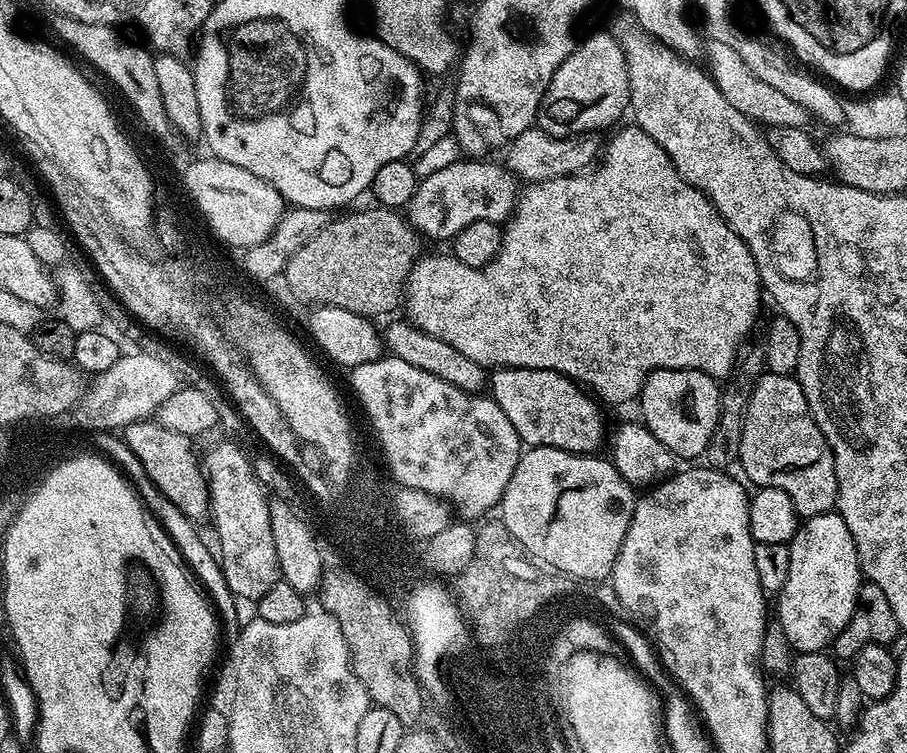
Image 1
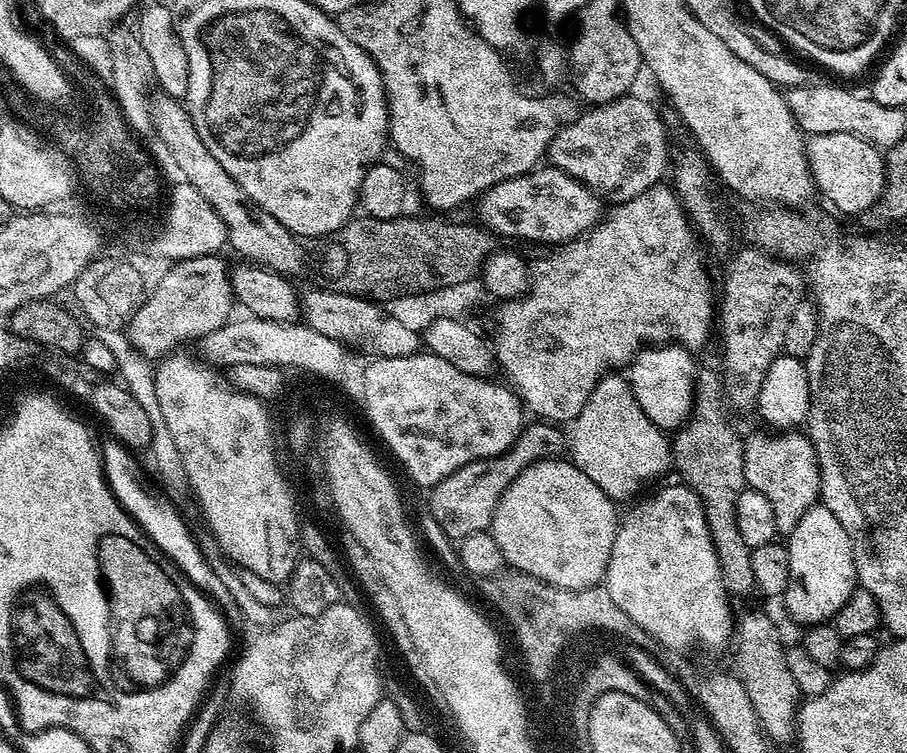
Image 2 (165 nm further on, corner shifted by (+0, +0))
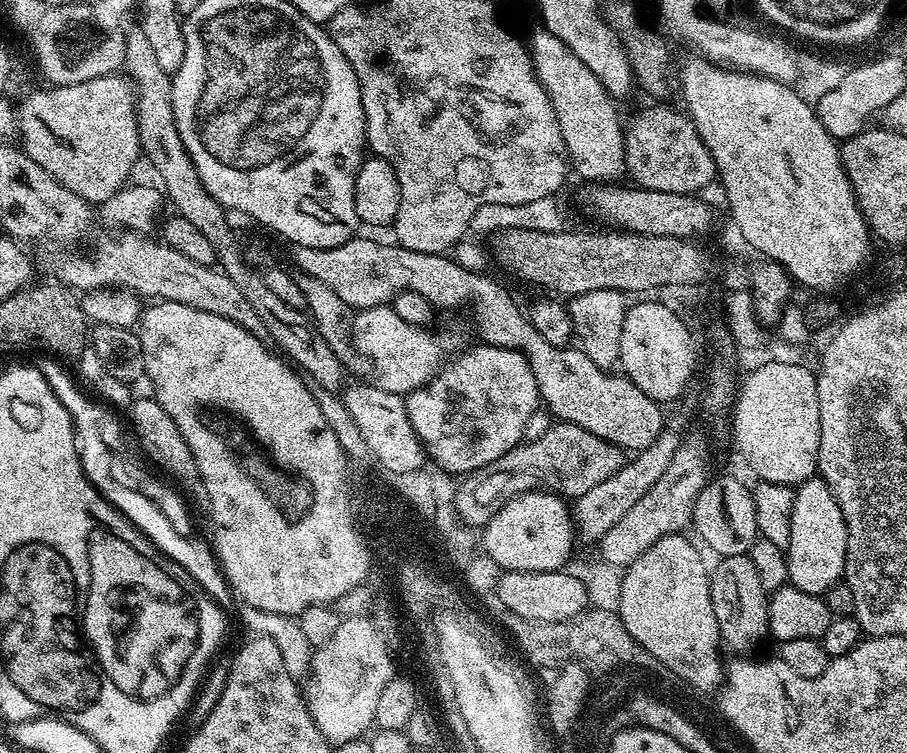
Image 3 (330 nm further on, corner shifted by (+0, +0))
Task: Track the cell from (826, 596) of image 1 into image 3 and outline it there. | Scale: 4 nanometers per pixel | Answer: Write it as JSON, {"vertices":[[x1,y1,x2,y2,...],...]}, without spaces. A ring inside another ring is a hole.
{"vertices":[[819,478,805,480,795,489,794,510,790,514,790,542,788,554,788,584,823,597,836,584,841,583,846,566,848,531,842,518,838,498,828,483]]}

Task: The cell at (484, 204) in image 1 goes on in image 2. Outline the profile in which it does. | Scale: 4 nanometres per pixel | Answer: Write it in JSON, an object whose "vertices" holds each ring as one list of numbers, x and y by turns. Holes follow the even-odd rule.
{"vertices":[[537,166,531,172,515,176,506,182,498,182,478,197,479,204,479,223,487,228,493,236,497,238,509,236,512,240,533,240,536,244,548,244,547,246,569,244,571,240,576,240,590,231,602,219,601,197,597,196,582,181,574,179,570,174,553,166]]}

